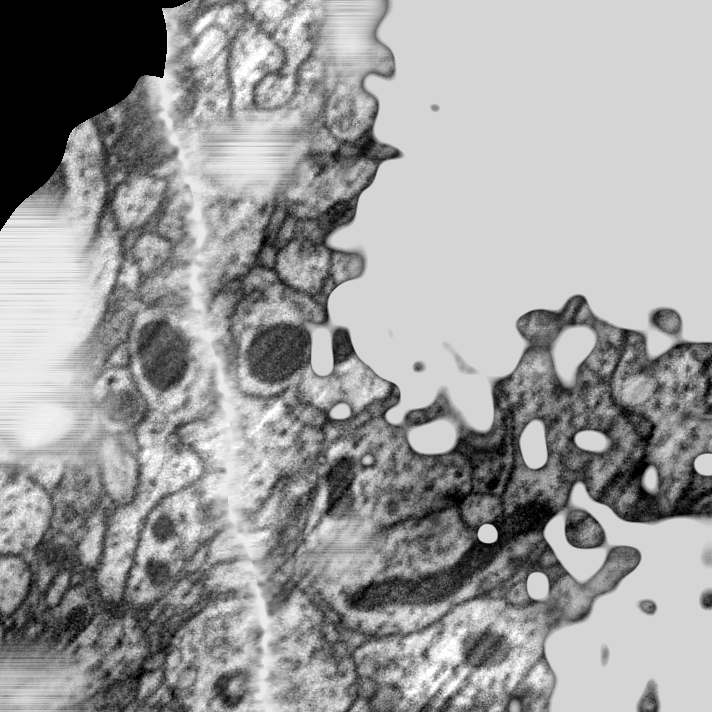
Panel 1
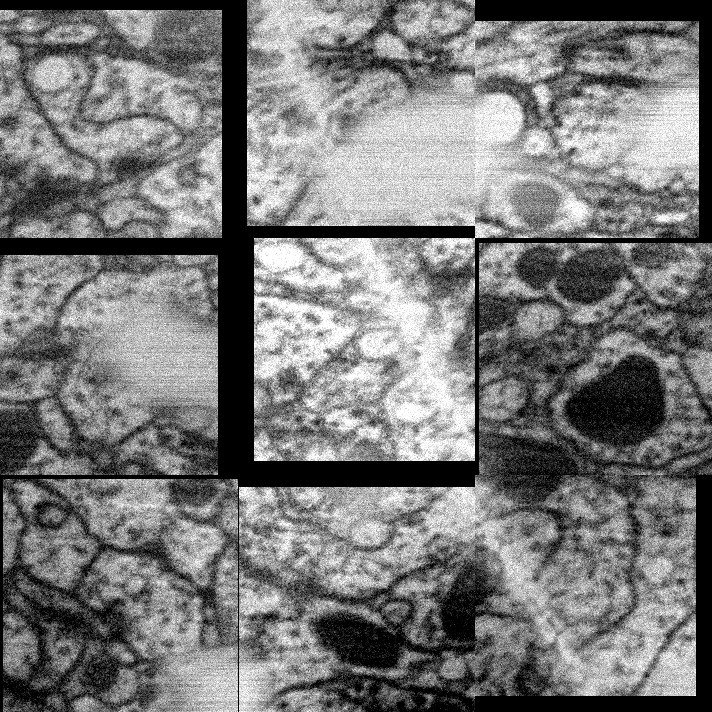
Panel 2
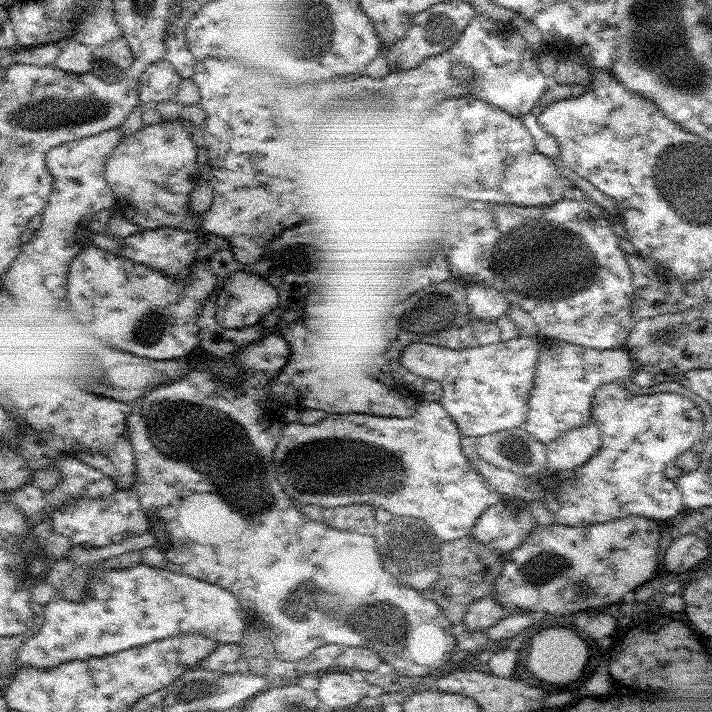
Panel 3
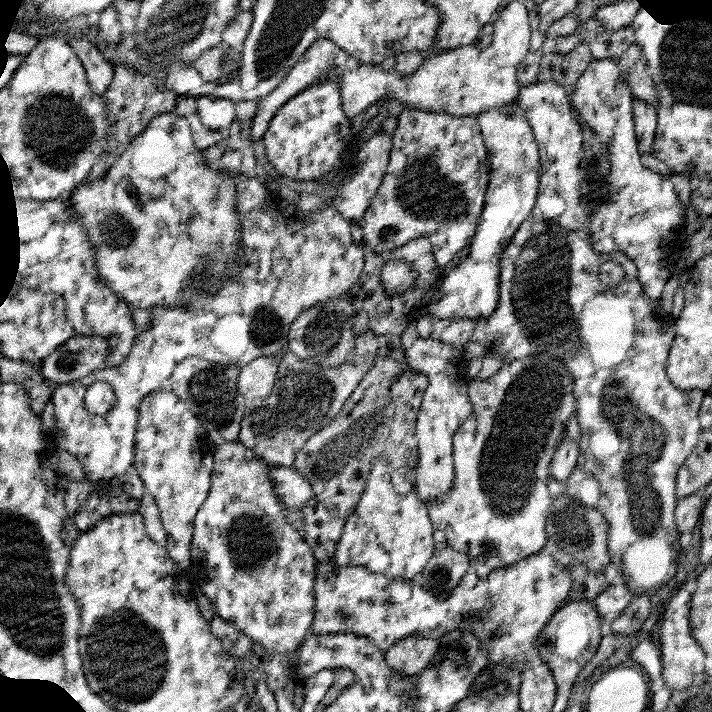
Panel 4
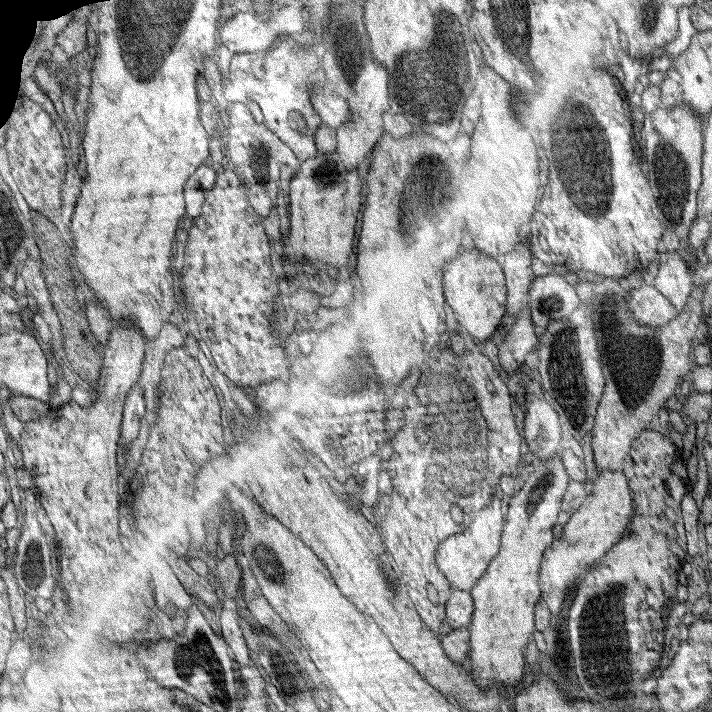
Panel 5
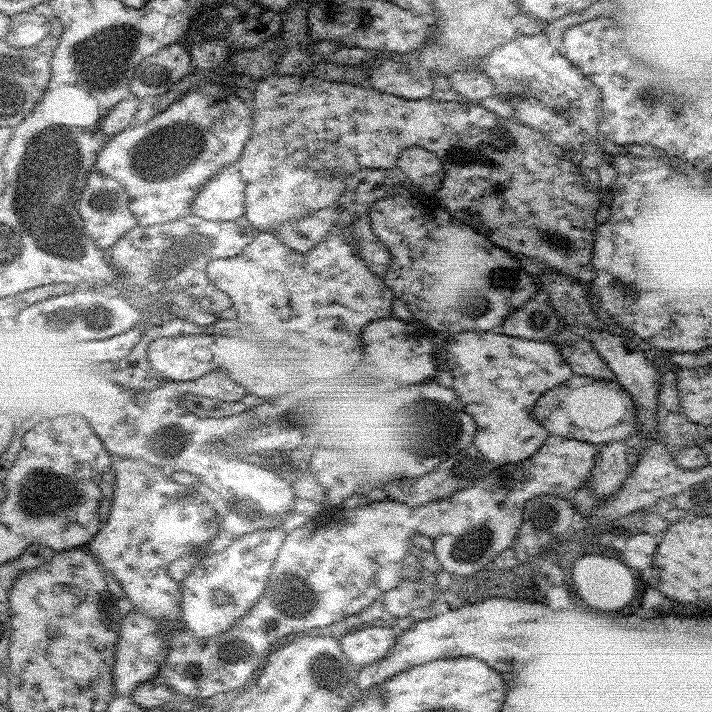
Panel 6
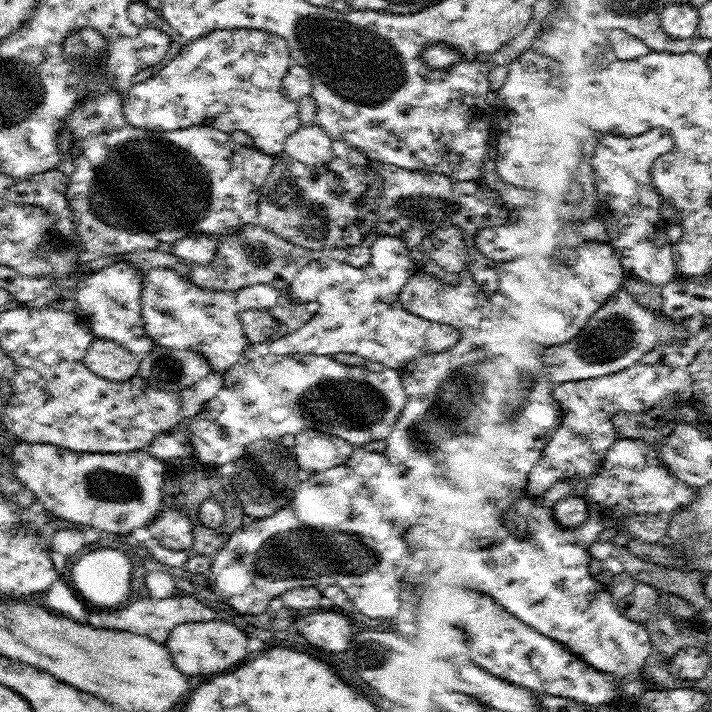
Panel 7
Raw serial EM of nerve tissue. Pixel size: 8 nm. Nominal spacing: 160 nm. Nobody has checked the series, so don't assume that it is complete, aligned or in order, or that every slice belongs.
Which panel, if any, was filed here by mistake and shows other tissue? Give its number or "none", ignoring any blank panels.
5

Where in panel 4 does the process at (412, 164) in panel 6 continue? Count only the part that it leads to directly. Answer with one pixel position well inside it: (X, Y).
(255, 381)

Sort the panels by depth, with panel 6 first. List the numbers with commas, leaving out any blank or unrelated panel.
6, 1, 2, 7, 3, 4

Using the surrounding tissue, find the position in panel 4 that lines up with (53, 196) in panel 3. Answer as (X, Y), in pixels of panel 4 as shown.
(367, 62)

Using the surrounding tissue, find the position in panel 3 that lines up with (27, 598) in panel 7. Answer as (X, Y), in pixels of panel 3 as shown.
(635, 683)

